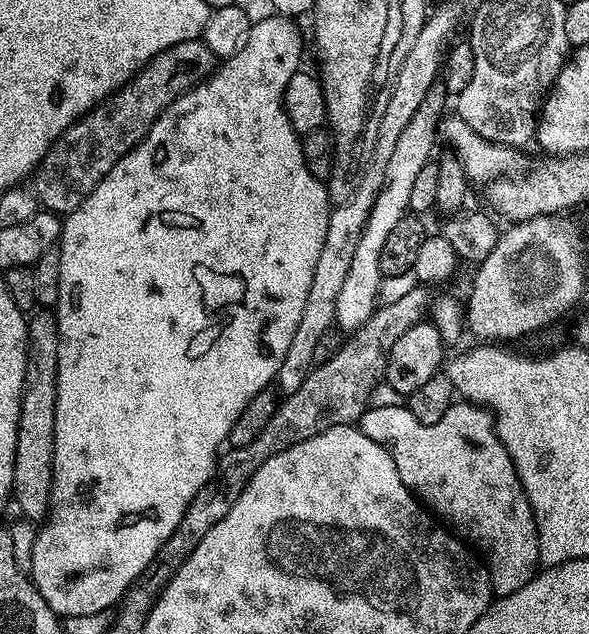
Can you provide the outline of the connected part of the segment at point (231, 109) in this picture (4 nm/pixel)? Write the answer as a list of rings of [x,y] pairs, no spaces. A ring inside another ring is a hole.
[[[285,16],[272,17],[254,23],[237,53],[216,67],[208,84],[190,89],[165,107],[164,115],[153,123],[149,133],[113,165],[111,172],[88,194],[83,204],[64,215],[59,239],[61,250],[59,249],[57,264],[55,307],[59,357],[51,515],[44,523],[46,526],[38,532],[37,538],[32,539],[31,563],[34,586],[59,616],[74,618],[103,614],[110,609],[108,606],[116,607],[124,599],[129,587],[152,567],[166,540],[181,523],[177,518],[181,510],[133,510],[133,490],[129,490],[133,482],[129,482],[129,478],[125,478],[125,470],[121,470],[121,458],[125,458],[125,434],[121,434],[121,430],[125,430],[125,422],[129,422],[125,406],[133,410],[133,382],[141,382],[141,378],[149,374],[149,370],[145,370],[145,362],[157,362],[157,358],[201,358],[201,350],[197,350],[197,346],[189,346],[189,350],[173,350],[173,346],[161,346],[165,354],[153,354],[153,346],[157,346],[157,342],[213,342],[213,354],[209,354],[209,358],[217,358],[217,354],[221,354],[221,358],[229,358],[229,386],[245,386],[245,398],[254,398],[281,371],[287,348],[291,348],[291,340],[295,336],[295,326],[303,316],[303,308],[311,292],[311,280],[315,280],[315,264],[319,264],[319,252],[323,252],[323,244],[327,240],[331,201],[325,191],[326,183],[304,167],[302,155],[293,144],[293,141],[298,141],[299,135],[285,111],[284,93],[291,76],[298,73],[299,66],[296,62],[301,58],[303,38],[293,38],[296,30],[289,30],[289,26],[285,26]]]

